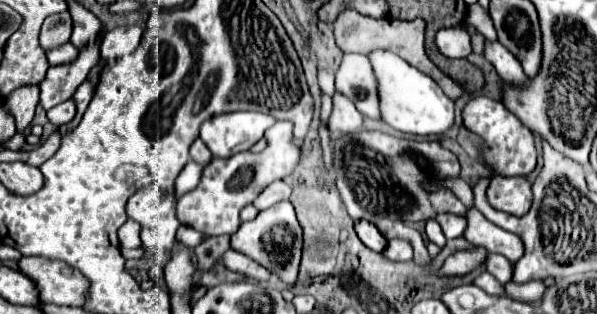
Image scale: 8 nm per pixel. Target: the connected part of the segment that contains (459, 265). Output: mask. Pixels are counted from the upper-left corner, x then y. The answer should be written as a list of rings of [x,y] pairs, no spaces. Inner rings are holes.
[[[475,247],[475,251],[457,251],[445,261],[441,271],[445,275],[465,275],[473,271],[473,267],[479,267],[479,263],[484,263],[486,257],[487,251],[483,247]]]

